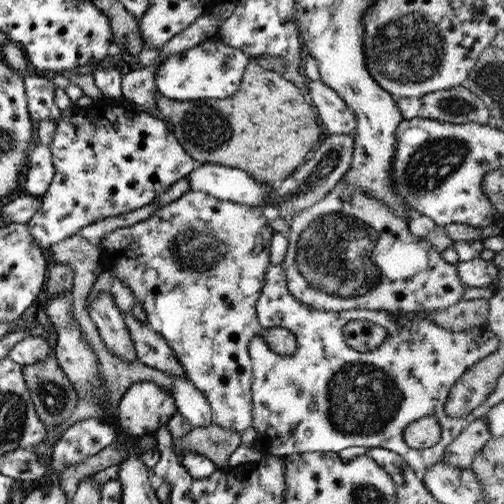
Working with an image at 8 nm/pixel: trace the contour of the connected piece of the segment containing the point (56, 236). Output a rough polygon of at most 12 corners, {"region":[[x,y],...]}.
{"region":[[63,110],[37,248],[130,213],[195,161],[163,119]]}

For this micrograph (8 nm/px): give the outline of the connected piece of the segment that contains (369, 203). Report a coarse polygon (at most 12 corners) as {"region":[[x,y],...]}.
{"region":[[335,184],[288,221],[311,310],[434,311],[456,264],[377,198]]}

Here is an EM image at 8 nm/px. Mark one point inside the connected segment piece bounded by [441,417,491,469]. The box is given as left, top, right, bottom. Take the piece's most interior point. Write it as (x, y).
(459, 452)

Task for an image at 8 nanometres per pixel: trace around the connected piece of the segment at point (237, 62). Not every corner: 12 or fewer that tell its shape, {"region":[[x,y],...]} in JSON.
{"region":[[208,42],[165,56],[155,68],[161,96],[222,99],[250,60]]}

